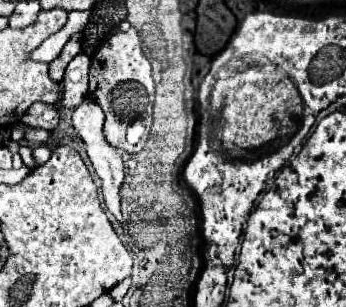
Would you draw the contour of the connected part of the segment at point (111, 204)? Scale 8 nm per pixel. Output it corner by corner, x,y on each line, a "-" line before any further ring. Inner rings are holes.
84,100
82,106
78,106
74,110
74,116
72,116
72,124
76,128
76,132
80,134
80,138
84,140
86,144
86,152
92,160
92,166
96,170
96,174
100,176
102,180
102,194
104,194
104,202
106,202
106,208
108,212
112,212
118,220
118,224
122,224
122,212
120,212
120,186
124,182
124,162
122,162
122,156
118,154
118,150
114,146
110,146
104,138
104,112
102,108
92,102
92,100

